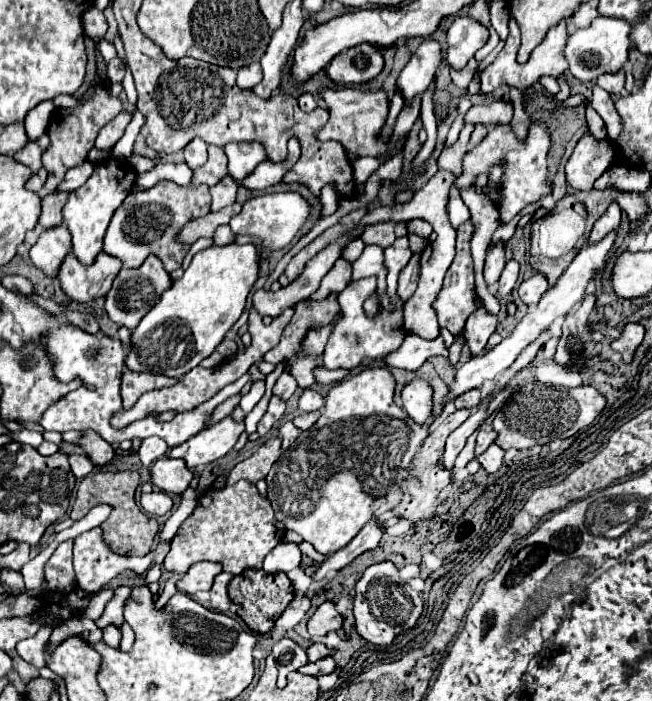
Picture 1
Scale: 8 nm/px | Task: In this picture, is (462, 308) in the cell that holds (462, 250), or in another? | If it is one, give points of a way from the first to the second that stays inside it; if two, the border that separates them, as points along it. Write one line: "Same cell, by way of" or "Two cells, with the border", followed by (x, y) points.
Same cell, by way of (463, 279)

